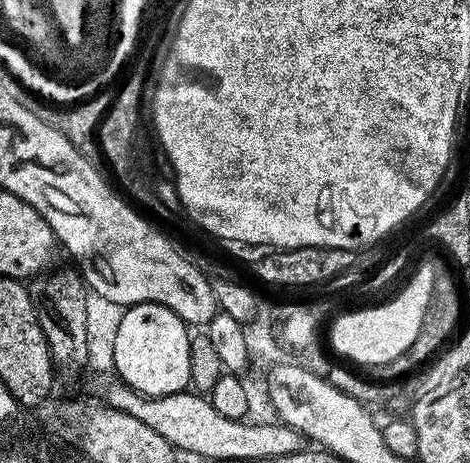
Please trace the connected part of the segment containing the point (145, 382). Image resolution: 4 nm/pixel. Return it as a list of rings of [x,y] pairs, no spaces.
[[[136,303],[125,310],[114,344],[115,374],[135,391],[160,396],[185,390],[190,383],[189,328],[160,303]]]

